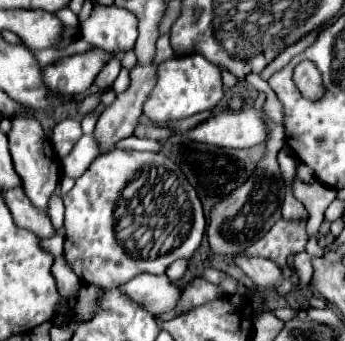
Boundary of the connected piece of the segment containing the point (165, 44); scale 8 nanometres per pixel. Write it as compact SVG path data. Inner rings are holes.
M163 35L157 41L157 57L155 57L155 63L159 65L159 63L163 63L163 61L167 61L171 57L175 57L175 51L173 51L173 47L169 43L169 35Z

